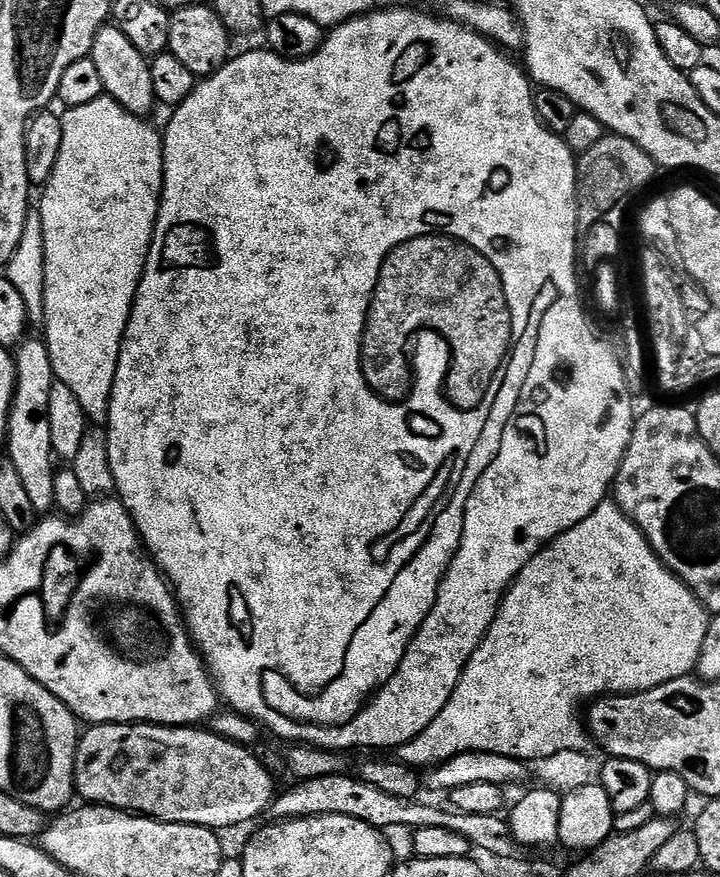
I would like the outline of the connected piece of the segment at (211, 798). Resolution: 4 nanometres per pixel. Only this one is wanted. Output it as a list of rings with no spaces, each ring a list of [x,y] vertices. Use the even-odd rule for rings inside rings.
[[[145,723],[89,727],[81,735],[80,745],[76,748],[75,795],[89,804],[107,804],[109,808],[121,808],[123,812],[135,812],[154,820],[197,824],[213,830],[238,822],[255,821],[260,815],[263,817],[272,804],[272,797],[278,792],[263,762],[250,749],[204,730],[200,726]]]

